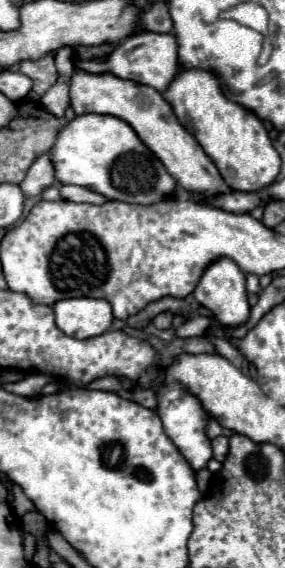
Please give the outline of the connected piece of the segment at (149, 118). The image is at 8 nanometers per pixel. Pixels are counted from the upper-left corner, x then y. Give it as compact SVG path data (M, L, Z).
M74 68L70 78L70 106L76 114L110 114L116 116L132 126L132 130L138 134L138 138L158 156L158 160L166 166L166 170L172 174L172 178L188 190L196 200L208 200L216 194L230 192L230 188L220 178L220 172L216 166L212 166L212 160L200 150L200 144L192 134L188 134L178 118L174 116L170 104L162 98L162 94L150 86L122 80L110 72L92 74L82 68Z

